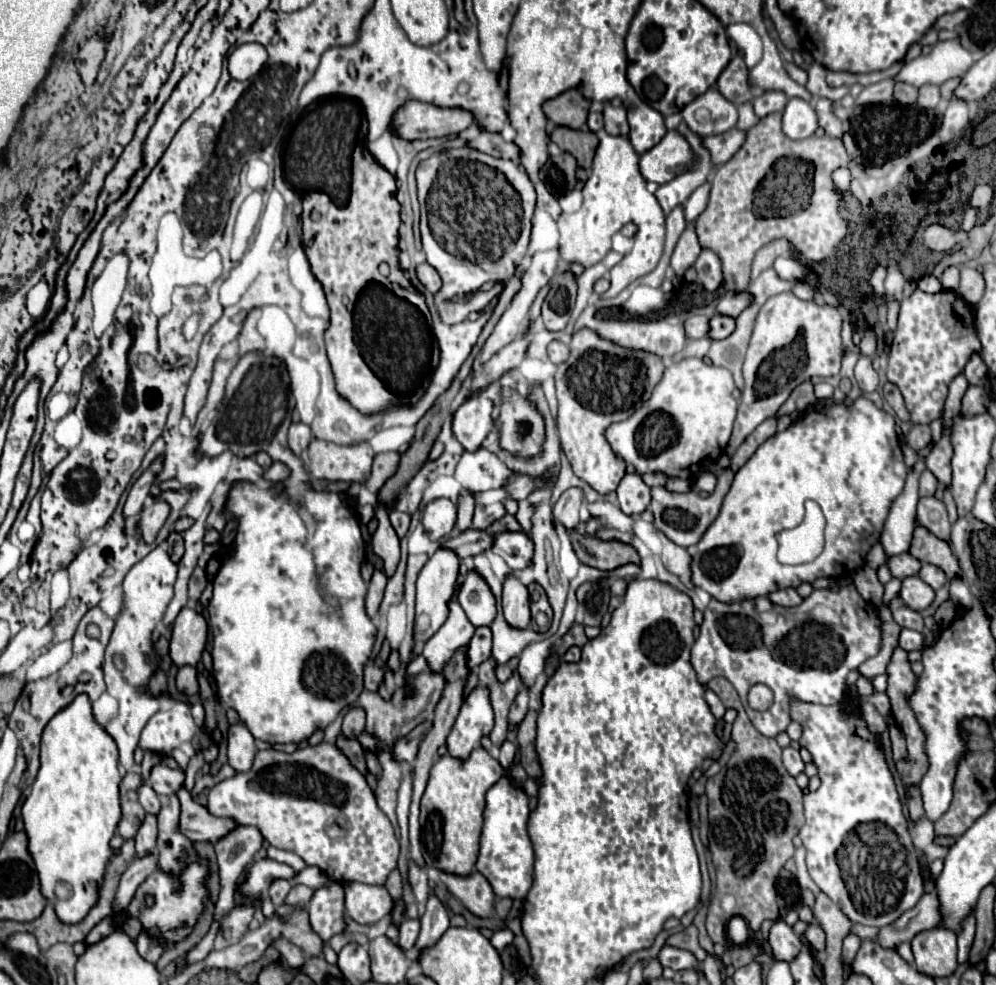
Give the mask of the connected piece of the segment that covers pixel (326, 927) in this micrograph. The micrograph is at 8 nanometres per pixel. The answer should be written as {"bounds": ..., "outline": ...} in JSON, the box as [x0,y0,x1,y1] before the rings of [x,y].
{"bounds":[309,882,345,964],"outline":[[[331,882],[325,888],[319,888],[309,906],[309,922],[313,930],[323,938],[323,956],[330,964],[336,964],[338,955],[328,944],[335,934],[345,930],[345,904],[343,904],[343,886],[339,882]]]}

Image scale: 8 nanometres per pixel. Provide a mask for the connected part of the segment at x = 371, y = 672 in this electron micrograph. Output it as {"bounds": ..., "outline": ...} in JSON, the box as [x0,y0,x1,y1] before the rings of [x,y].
{"bounds":[365,664,385,692],"outline":[[[367,664],[367,668],[365,668],[365,688],[371,690],[371,692],[377,692],[381,682],[383,682],[383,676],[385,676],[383,668]]]}

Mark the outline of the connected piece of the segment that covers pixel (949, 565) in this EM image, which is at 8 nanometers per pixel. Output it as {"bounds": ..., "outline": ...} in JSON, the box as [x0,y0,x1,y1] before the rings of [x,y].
{"bounds":[909,526,959,578],"outline":[[[917,526],[913,534],[913,542],[909,552],[921,560],[923,564],[935,564],[939,566],[949,578],[955,578],[959,574],[959,564],[955,556],[951,554],[951,548],[945,540],[935,538],[927,528]]]}

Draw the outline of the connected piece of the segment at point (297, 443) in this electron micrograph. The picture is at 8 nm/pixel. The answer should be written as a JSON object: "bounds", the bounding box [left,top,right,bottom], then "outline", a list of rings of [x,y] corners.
{"bounds":[289,422,313,456],"outline":[[[297,422],[289,428],[289,448],[293,450],[295,456],[301,456],[303,450],[307,450],[309,442],[313,440],[313,432],[307,424],[303,422]]]}

